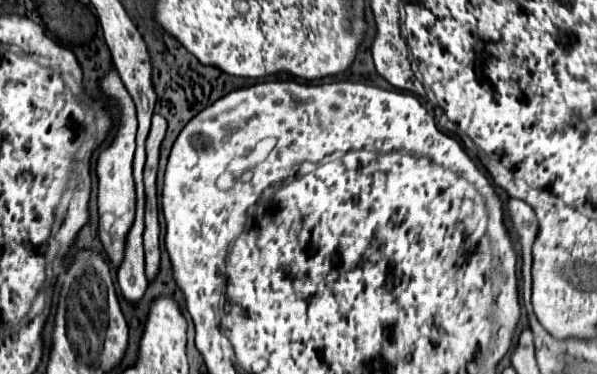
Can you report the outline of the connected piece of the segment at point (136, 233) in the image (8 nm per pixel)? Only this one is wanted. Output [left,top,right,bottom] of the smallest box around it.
[117,211,147,301]

